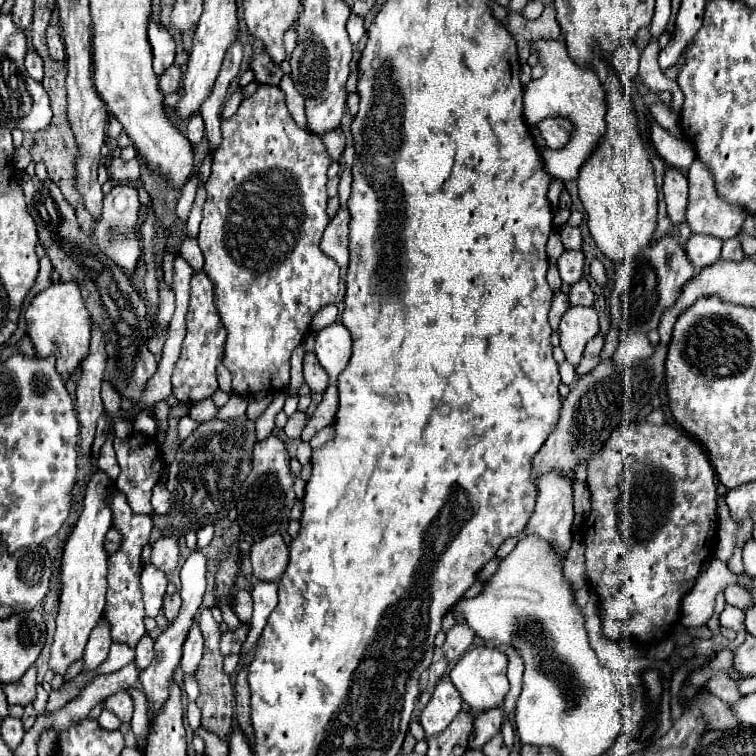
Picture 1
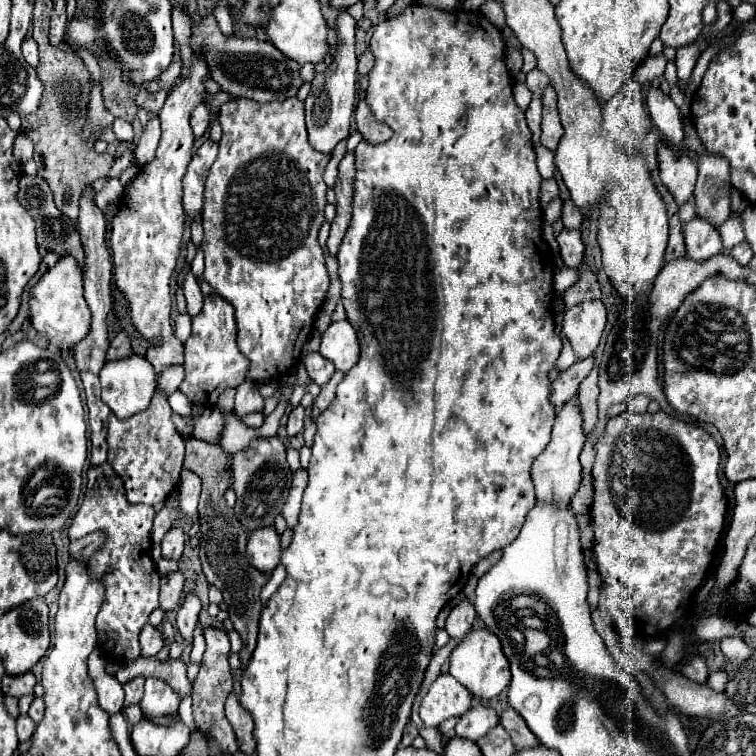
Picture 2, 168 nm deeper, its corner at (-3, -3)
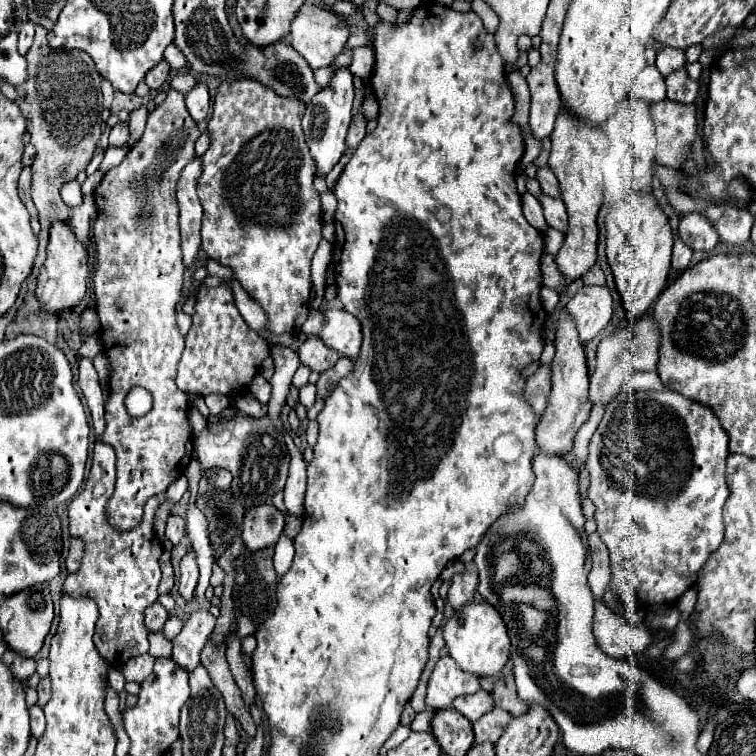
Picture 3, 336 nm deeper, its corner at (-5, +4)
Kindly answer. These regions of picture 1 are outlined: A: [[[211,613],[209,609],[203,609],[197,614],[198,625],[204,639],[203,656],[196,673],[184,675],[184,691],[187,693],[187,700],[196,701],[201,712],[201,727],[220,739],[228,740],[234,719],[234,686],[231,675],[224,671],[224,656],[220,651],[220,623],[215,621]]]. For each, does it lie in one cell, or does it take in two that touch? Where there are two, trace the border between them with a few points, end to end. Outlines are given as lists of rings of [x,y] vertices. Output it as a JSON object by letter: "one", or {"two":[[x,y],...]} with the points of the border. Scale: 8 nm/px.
{"A":{"two":[[196,673],[195,678],[199,691],[195,700]]}}

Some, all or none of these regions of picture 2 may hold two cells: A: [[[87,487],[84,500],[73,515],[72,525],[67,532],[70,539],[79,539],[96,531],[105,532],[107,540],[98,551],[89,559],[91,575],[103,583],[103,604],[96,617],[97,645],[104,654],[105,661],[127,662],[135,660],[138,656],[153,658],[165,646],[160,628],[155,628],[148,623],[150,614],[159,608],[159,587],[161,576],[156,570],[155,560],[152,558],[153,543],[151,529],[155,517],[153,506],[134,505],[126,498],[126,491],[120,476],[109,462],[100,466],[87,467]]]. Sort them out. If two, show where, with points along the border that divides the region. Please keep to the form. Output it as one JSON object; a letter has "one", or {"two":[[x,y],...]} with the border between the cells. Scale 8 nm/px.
{"A":{"two":[[147,622],[138,636],[140,655]]}}

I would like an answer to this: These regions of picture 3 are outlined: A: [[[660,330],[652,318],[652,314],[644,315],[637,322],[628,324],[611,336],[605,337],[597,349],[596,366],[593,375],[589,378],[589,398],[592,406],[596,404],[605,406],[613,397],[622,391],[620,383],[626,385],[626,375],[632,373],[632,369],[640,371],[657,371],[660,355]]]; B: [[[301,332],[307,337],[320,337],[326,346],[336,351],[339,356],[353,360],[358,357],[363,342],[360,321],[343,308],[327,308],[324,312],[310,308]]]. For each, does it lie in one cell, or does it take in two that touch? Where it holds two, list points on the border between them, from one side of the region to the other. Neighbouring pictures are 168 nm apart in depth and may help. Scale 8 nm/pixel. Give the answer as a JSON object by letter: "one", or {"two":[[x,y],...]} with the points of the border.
{"A":"one","B":"one"}

